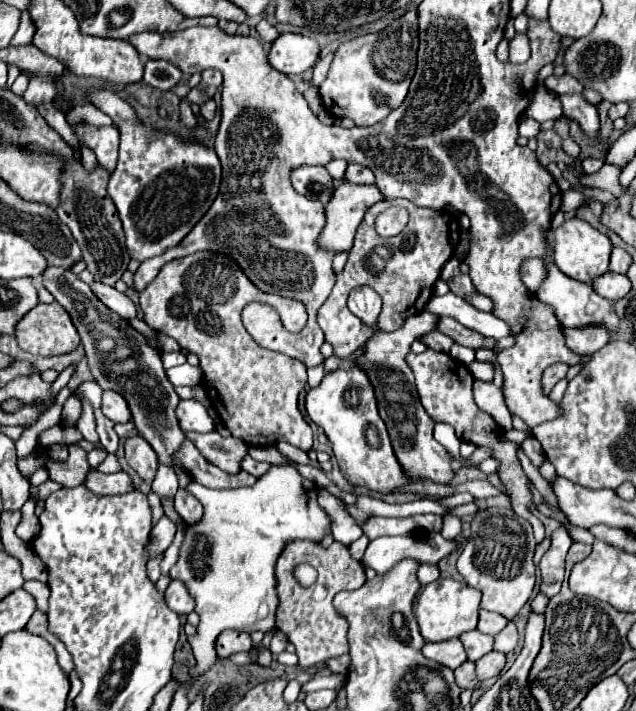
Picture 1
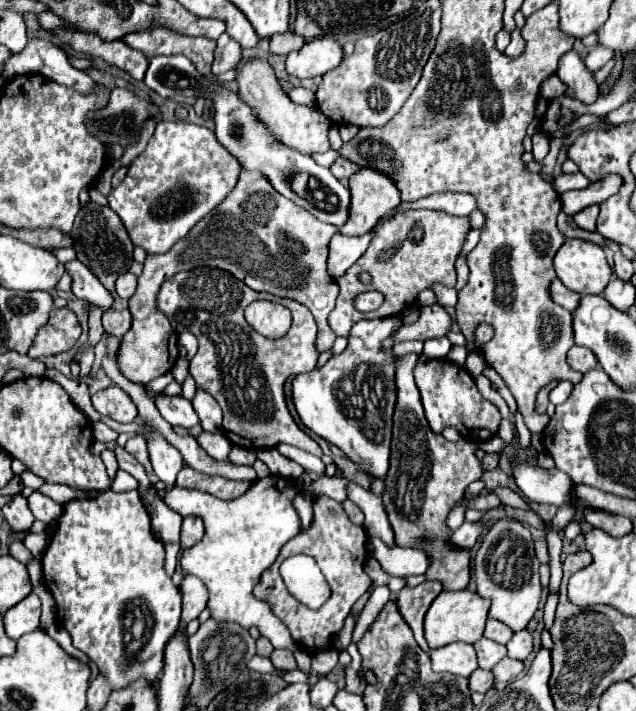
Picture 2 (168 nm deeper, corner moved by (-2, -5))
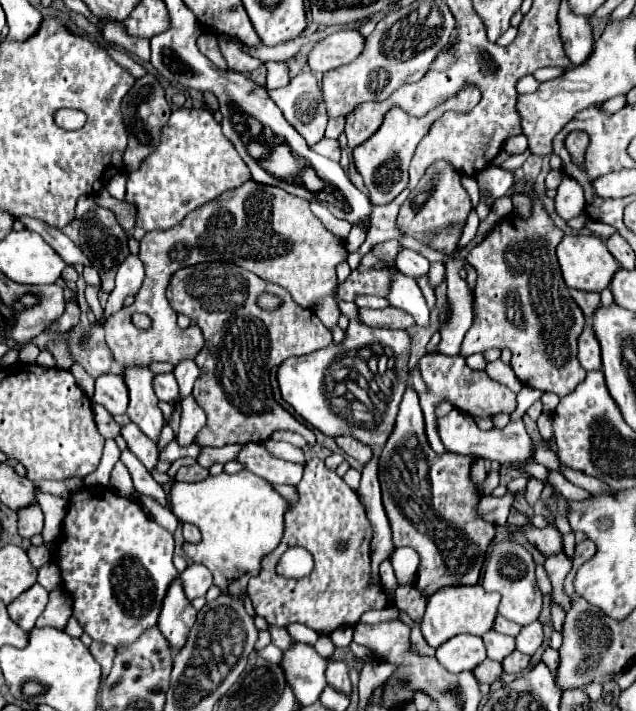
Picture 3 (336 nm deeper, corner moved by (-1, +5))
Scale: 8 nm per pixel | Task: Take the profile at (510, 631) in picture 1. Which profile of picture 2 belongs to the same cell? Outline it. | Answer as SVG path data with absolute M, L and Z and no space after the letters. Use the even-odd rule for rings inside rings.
M526 629L516 631L512 639L506 643L506 649L508 649L508 657L524 661L532 651L532 635Z

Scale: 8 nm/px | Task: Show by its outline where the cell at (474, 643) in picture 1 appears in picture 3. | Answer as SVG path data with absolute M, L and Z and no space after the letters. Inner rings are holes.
M493 629L483 635L485 647L487 647L487 657L493 661L503 661L507 655L515 651L515 639L509 635L495 633Z

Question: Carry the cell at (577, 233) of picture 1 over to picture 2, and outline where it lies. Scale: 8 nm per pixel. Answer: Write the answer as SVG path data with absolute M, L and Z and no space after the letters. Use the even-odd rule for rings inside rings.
M566 239L554 257L558 279L580 295L602 293L612 277L604 249L592 241Z

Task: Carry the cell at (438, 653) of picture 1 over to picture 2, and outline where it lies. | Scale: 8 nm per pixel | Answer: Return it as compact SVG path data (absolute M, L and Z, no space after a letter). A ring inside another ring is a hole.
M450 643L440 649L432 649L430 659L434 671L444 671L460 677L468 677L474 669L478 669L476 651L468 643Z

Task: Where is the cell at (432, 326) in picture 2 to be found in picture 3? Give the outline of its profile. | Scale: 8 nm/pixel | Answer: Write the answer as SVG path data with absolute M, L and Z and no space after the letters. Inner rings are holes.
M393 307L385 309L359 309L359 321L371 327L389 327L389 329L411 329L415 325L415 319Z

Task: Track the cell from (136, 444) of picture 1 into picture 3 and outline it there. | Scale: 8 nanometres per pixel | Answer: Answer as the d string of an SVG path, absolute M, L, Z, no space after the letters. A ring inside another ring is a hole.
M129 423L121 429L121 435L123 439L127 441L129 449L137 455L137 459L147 467L147 469L153 469L157 465L157 459L159 459L159 451L157 451L157 445L145 437L145 433L135 425L135 423Z

